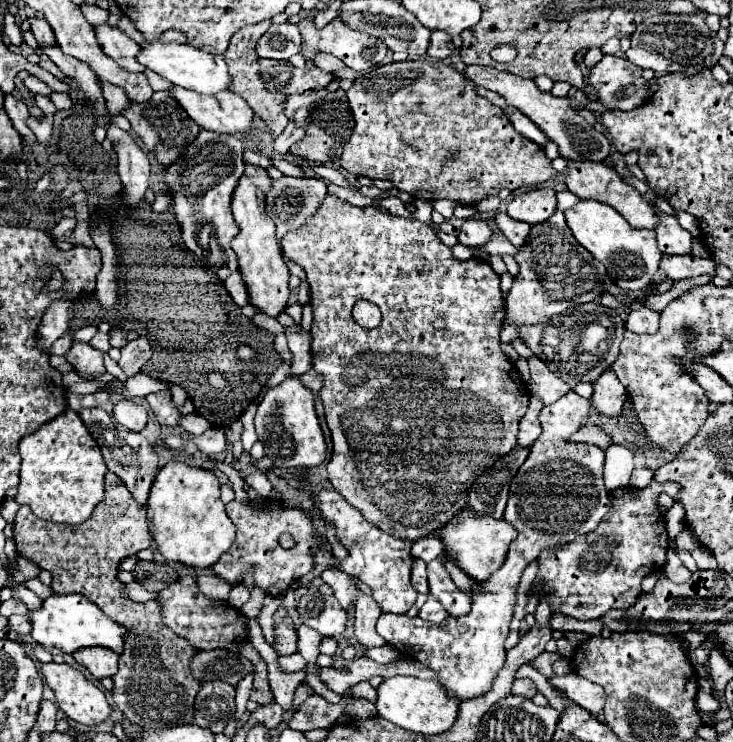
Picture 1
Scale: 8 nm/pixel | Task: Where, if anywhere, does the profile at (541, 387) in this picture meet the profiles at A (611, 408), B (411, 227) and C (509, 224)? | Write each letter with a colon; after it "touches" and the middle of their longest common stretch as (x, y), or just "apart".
A: apart
B: touches (528, 389)
C: apart

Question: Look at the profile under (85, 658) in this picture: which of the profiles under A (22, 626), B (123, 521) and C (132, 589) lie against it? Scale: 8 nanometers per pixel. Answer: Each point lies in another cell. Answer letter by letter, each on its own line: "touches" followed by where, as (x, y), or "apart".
A: apart
B: touches (117, 665)
C: apart

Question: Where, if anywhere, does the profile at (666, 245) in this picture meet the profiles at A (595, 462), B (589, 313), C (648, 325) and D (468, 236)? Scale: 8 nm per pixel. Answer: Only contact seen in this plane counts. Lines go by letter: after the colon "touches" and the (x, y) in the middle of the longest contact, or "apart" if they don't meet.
A: apart
B: apart
C: apart
D: apart

